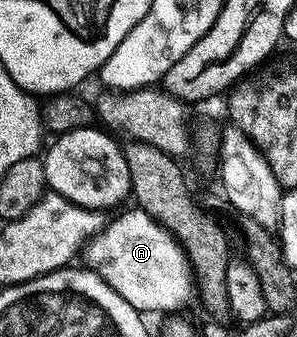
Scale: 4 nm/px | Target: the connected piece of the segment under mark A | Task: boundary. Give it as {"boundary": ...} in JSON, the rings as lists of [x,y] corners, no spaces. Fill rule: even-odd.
{"boundary":[[[131,207],[127,213],[120,214],[115,221],[114,218],[107,220],[105,227],[92,240],[87,241],[84,250],[85,257],[85,268],[100,275],[100,279],[104,279],[104,283],[108,283],[108,287],[112,287],[116,295],[120,295],[120,299],[124,299],[143,315],[149,315],[149,313],[177,314],[174,312],[184,308],[189,303],[190,296],[195,296],[196,277],[192,272],[185,250],[156,218],[149,217],[143,209]]]}

